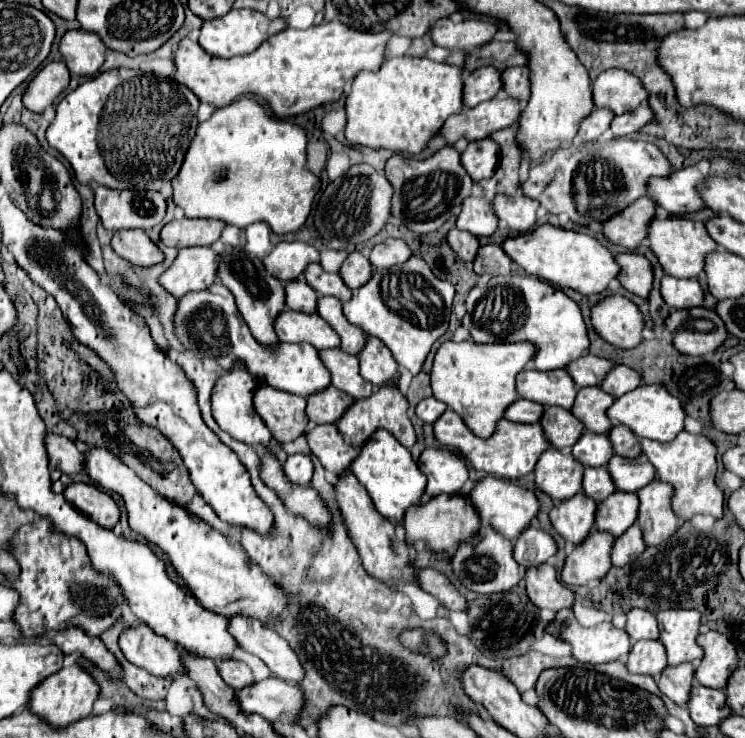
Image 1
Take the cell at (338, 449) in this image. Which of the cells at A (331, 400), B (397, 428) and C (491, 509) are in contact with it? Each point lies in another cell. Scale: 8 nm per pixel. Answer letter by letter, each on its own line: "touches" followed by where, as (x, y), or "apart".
A: touches (326, 423)
B: touches (345, 438)
C: apart

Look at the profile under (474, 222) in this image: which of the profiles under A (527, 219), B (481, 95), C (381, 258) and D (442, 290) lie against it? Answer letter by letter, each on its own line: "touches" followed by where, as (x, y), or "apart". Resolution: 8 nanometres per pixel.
A: touches (495, 214)
B: apart
C: apart
D: apart

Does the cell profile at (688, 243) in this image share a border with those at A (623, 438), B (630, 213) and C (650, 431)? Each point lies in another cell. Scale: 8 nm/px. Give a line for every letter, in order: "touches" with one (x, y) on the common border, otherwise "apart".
A: apart
B: touches (648, 227)
C: apart

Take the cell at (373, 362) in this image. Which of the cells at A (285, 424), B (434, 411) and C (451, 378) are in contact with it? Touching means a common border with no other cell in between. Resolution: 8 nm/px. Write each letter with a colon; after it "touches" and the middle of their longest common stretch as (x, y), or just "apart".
A: apart
B: apart
C: apart

